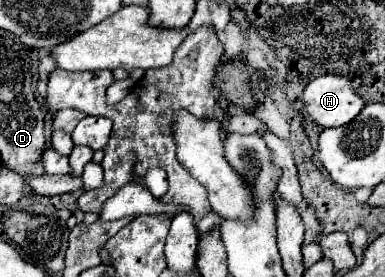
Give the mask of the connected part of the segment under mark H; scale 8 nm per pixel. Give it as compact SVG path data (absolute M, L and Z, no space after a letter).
M336 74L312 80L302 92L302 102L306 114L322 128L352 122L366 104L364 98L356 94L350 80Z

